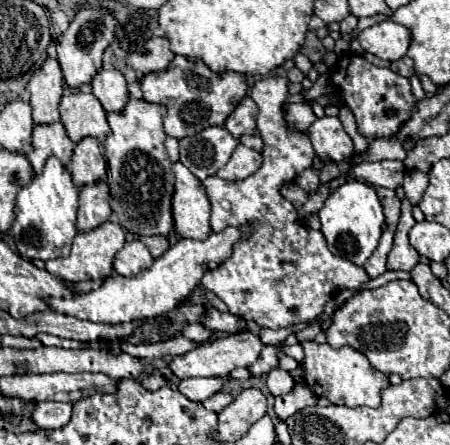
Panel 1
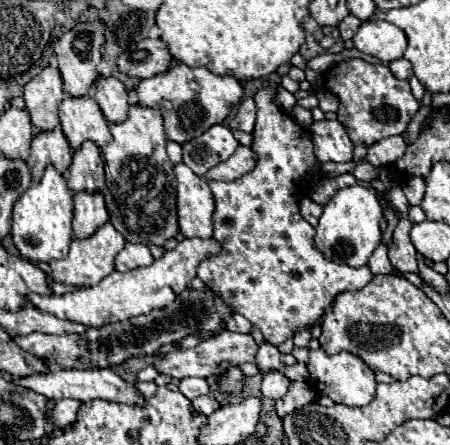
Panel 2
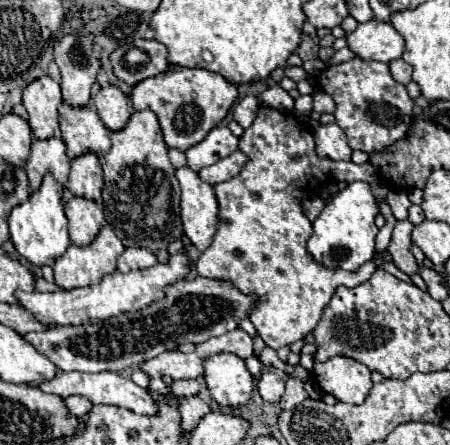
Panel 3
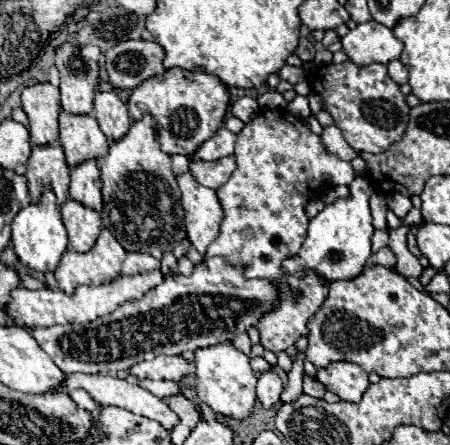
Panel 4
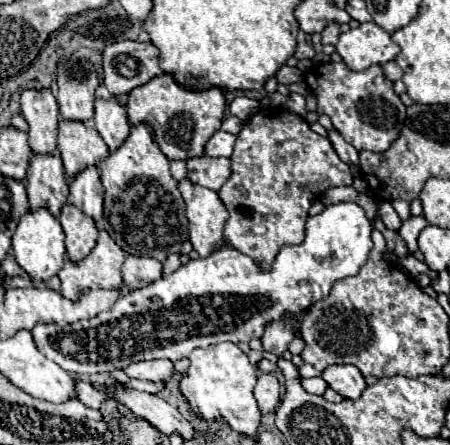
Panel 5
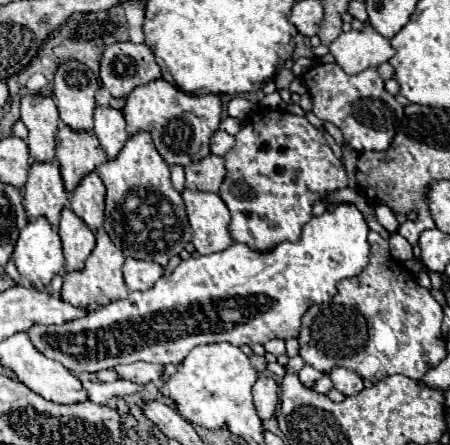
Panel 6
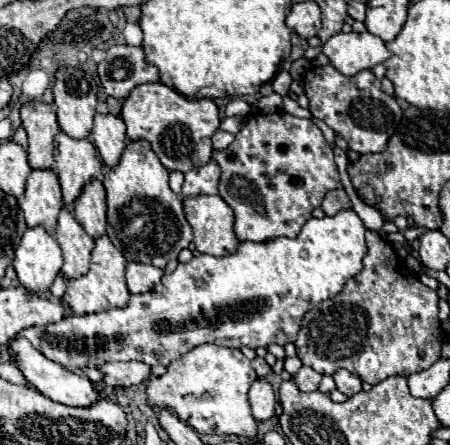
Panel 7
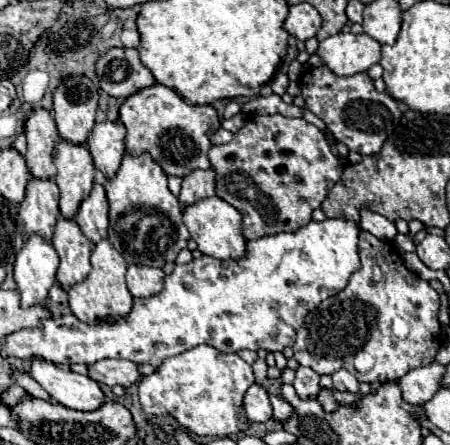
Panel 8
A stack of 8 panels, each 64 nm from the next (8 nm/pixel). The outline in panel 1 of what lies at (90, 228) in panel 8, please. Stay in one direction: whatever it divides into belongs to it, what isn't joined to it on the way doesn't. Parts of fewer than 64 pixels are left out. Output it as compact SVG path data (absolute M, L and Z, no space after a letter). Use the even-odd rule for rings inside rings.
M86 136L76 144L74 156L68 164L68 170L76 186L94 184L106 178L106 156L104 154L106 154L104 144L98 138Z

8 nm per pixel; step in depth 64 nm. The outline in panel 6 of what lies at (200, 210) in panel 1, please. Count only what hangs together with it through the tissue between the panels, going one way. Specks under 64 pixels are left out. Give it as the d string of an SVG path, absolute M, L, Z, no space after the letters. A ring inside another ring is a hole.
M184 188L182 192L188 222L192 226L192 244L198 254L222 252L232 244L228 234L230 212L222 198L214 192L198 192Z

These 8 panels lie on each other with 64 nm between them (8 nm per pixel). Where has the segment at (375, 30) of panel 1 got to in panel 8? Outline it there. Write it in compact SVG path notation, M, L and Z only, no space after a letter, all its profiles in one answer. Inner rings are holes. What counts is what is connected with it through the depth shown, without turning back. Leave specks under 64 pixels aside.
M338 32L322 40L316 54L338 76L352 76L378 64L382 60L382 46L368 34Z

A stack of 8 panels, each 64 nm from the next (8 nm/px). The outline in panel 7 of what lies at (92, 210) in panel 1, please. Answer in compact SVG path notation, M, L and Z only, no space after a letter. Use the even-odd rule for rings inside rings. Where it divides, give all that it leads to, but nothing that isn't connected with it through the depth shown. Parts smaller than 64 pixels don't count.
M68 208L60 210L58 216L58 228L56 228L56 240L62 248L64 266L62 274L66 278L76 278L88 272L90 264L90 252L94 248L94 238L86 234L86 230L80 226L80 222L72 216Z

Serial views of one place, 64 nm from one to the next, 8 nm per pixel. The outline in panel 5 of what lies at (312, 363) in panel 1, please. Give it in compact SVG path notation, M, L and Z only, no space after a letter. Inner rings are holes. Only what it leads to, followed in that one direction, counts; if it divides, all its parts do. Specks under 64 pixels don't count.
M352 364L328 366L320 376L328 382L332 390L336 390L342 398L348 398L348 400L358 400L366 388L366 380L362 372Z

